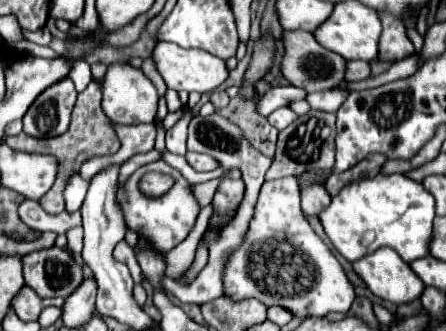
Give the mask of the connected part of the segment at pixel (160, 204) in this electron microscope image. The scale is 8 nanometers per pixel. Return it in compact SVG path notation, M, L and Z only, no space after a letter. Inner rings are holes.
M156 160L156 162L150 162L150 164L144 164L140 166L126 182L126 192L118 190L118 202L124 210L124 218L126 218L126 224L134 230L134 232L142 232L160 252L170 252L176 244L180 244L186 234L190 232L190 228L194 226L194 220L198 216L198 204L196 200L192 198L192 194L188 192L188 182L182 178L180 172L176 172L172 166L168 166L164 160ZM148 172L162 172L162 174L168 174L174 178L174 184L168 192L164 192L162 196L146 196L142 190L140 190L140 180L144 178L144 174Z

